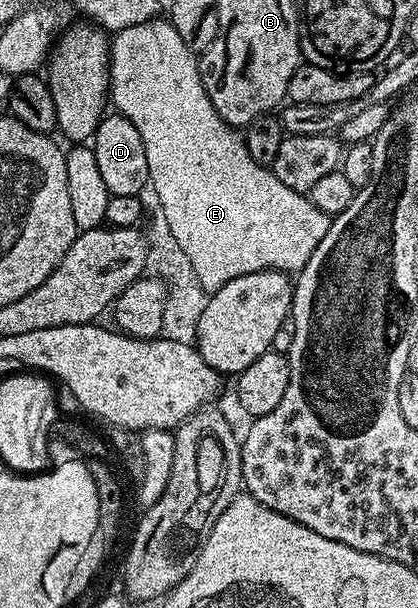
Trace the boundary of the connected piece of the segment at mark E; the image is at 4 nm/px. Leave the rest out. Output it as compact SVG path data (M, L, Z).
M161 17L153 18L149 23L134 25L112 36L109 45L109 94L112 106L117 106L114 107L116 114L127 117L127 121L131 121L131 125L135 125L135 129L139 129L139 137L143 137L143 149L147 149L147 169L149 170L151 191L157 194L156 206L163 216L167 217L168 228L171 229L172 236L179 241L180 248L187 253L194 274L205 291L208 293L218 291L227 281L235 281L235 277L243 277L247 273L270 269L296 273L305 268L311 253L315 253L319 241L323 241L323 237L327 233L331 222L330 216L323 214L309 199L308 194L295 189L287 189L287 185L283 185L283 181L279 181L279 177L275 177L272 169L259 165L255 161L255 157L251 157L251 153L247 153L244 138L232 125L223 121L223 117L219 117L219 113L215 113L215 105L211 105L211 101L203 89L198 56L190 47L183 45L183 37L179 37L179 33L175 33L172 23Z

